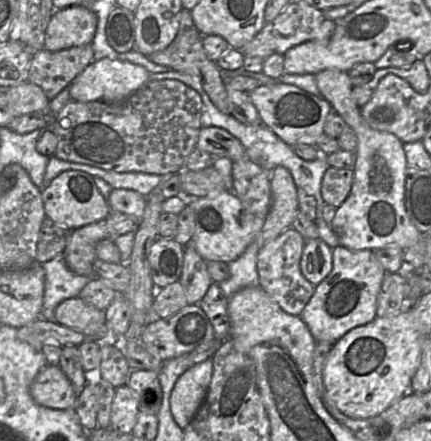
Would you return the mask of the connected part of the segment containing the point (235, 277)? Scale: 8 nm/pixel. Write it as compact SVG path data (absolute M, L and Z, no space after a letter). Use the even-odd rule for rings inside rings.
M253 241L238 259L228 263L229 277L218 283L227 299L243 288L259 286L257 272L259 249L259 242Z

